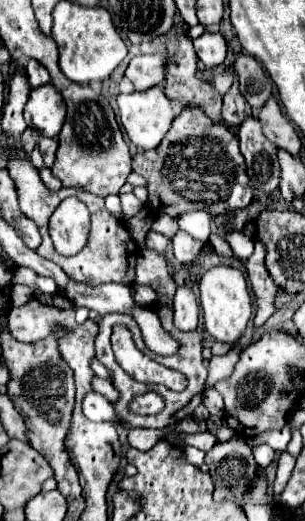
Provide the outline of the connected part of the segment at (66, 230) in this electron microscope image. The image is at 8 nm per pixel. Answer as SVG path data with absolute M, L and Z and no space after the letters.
M76 197L64 199L50 217L50 235L62 255L76 255L88 243L90 215Z

